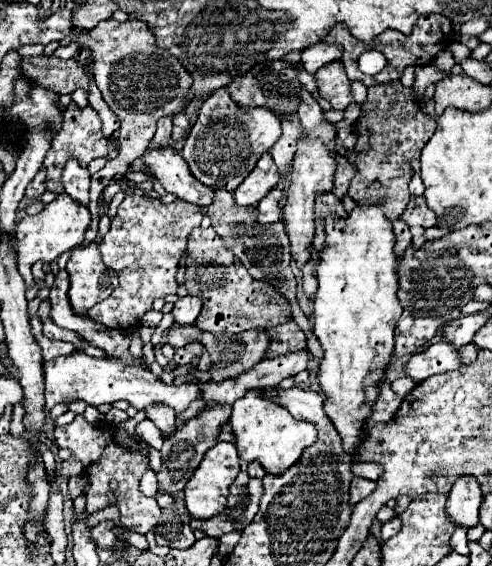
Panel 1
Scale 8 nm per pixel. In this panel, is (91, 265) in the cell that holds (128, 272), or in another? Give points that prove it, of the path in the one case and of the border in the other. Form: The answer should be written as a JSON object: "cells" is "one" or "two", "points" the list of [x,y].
{"cells":"two","points":[[87,314],[91,307],[107,299],[119,286],[117,272],[108,268],[103,263],[100,242]]}

